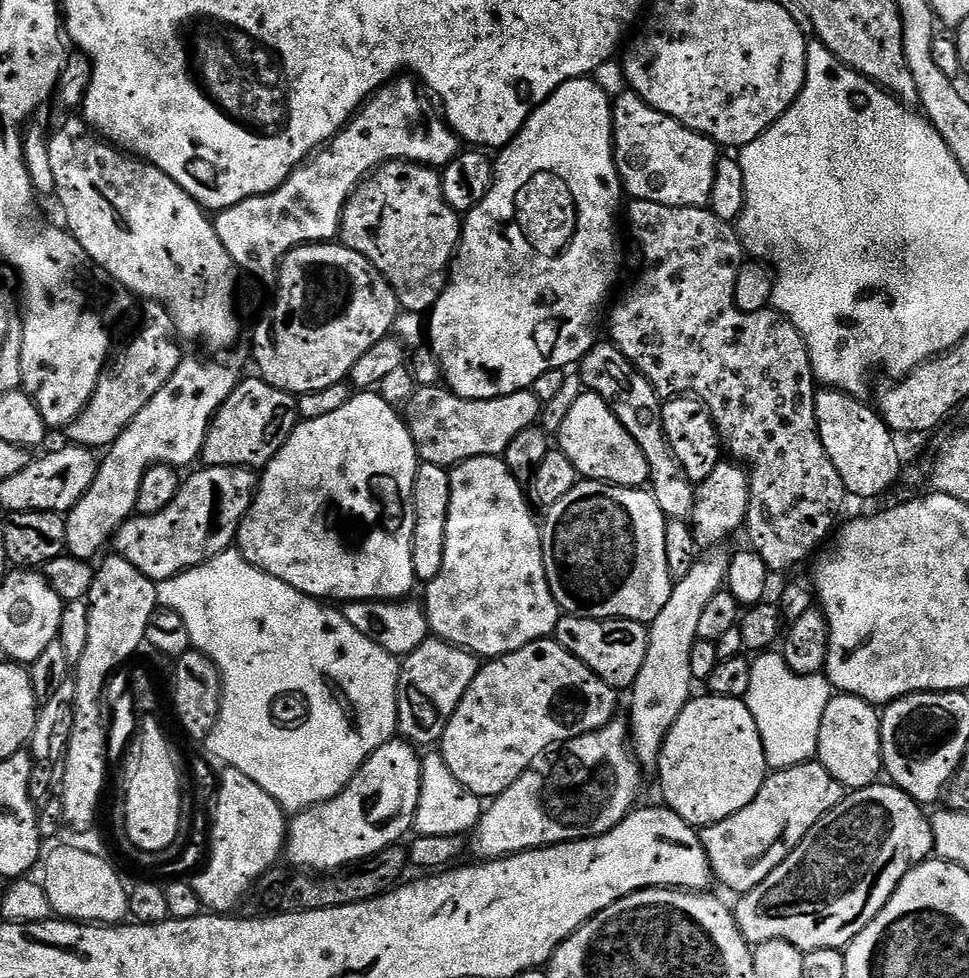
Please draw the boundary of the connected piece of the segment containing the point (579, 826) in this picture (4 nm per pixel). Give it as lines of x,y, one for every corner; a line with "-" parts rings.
617,718
612,720
606,726
602,726
598,730
594,730
590,734
582,734
573,740
565,740
555,750
549,751
547,755
536,761
527,772
520,775
514,783
505,790
502,795
495,797
491,801
492,804
483,809
480,817
480,823
476,825
470,836
470,852
473,852
477,861
501,860
504,856
512,856
516,852
525,852
531,848
545,848
551,844
565,844
571,840
589,840
591,836
601,836
610,830
614,830
614,826
618,826
628,816
628,813
637,807
636,795
640,792
640,775
642,769
640,763
636,760
636,754
632,751
630,743
630,728
627,723
622,722
623,719

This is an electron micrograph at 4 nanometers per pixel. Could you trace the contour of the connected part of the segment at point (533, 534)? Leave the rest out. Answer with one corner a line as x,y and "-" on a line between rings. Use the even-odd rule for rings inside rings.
499,456
470,458
451,469
448,477
450,514
446,518
446,554
442,554
438,578
427,581
428,593
422,597
431,635
455,648
464,648
477,658
505,656
535,640
549,639
562,613
546,578
542,528
532,517
533,505
525,489
524,492
520,489
521,481
510,474

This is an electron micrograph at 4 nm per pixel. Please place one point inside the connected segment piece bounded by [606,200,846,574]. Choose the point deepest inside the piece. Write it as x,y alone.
680,326

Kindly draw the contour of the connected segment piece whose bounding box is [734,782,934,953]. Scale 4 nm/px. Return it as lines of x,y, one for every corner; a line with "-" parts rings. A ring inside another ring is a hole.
877,782
868,788
849,791
834,810
830,810
798,842
798,846
754,890
743,893
734,904
738,930
749,945
771,940
790,942
801,952
847,948
890,902
894,890
911,868
917,868
933,855
932,822
925,809
891,782

